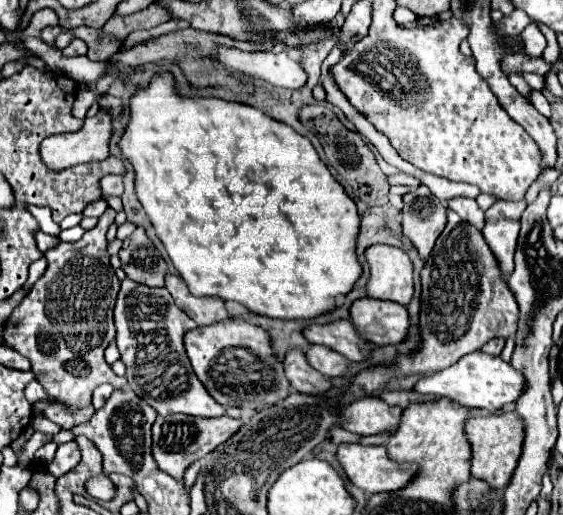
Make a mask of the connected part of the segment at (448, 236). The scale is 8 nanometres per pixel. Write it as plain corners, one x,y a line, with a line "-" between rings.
448,211
448,225
438,237
424,269
422,269
422,311
420,333
422,347
410,357
400,357
394,367
376,367
362,371
350,391
356,399
380,393
390,377
406,377
412,373
436,373
460,361
460,357
478,351
494,337
512,337
518,327
516,297
502,277
500,265
484,241
482,233

